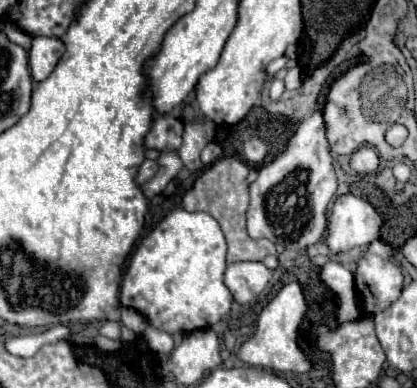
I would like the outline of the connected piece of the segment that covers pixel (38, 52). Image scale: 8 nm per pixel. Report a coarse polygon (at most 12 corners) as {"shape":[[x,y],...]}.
{"shape":[[34,37],[30,71],[46,79],[66,53],[58,37]]}

